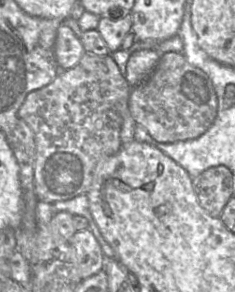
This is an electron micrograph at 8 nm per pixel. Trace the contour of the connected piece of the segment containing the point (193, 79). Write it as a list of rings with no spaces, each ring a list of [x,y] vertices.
[[[166,52],[161,54],[149,78],[132,87],[128,106],[135,122],[143,126],[153,139],[161,143],[173,143],[195,139],[204,134],[217,116],[218,99],[213,83],[204,71],[191,65],[182,53]]]

